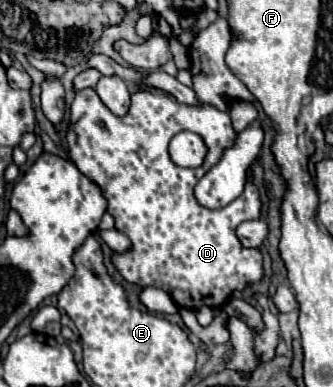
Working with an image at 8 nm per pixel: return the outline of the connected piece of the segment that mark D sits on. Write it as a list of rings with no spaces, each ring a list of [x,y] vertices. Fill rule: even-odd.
[[[83,89],[75,95],[75,101],[71,103],[71,125],[67,131],[67,147],[71,161],[79,167],[81,173],[85,173],[89,179],[93,179],[107,199],[107,211],[115,219],[115,229],[121,231],[131,239],[131,249],[123,253],[113,253],[113,265],[119,271],[119,275],[137,287],[157,287],[167,291],[177,307],[197,311],[199,307],[207,305],[211,309],[221,309],[233,295],[233,291],[243,291],[247,285],[261,283],[263,281],[263,253],[259,249],[247,249],[241,245],[241,241],[235,235],[235,229],[249,219],[261,217],[261,197],[259,189],[253,183],[253,171],[247,171],[247,183],[245,191],[229,203],[229,207],[209,211],[201,205],[197,205],[193,197],[193,187],[197,181],[221,161],[221,155],[233,147],[237,139],[237,131],[231,125],[229,113],[217,111],[211,105],[203,107],[189,107],[183,103],[177,103],[169,95],[157,95],[151,91],[135,91],[131,95],[131,107],[129,113],[123,117],[113,115],[95,89]],[[179,131],[193,131],[201,135],[209,147],[209,153],[205,157],[205,163],[199,169],[183,169],[171,163],[167,155],[167,145],[173,135]]]

